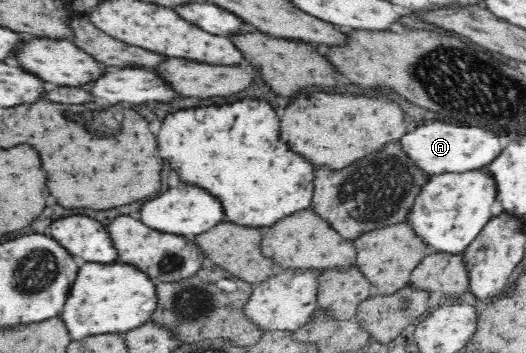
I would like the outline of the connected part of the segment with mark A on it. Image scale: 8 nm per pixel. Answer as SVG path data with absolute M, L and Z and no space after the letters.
M429 122L425 126L419 126L413 132L407 132L401 138L401 148L407 154L407 158L419 166L423 174L445 174L445 172L469 172L469 170L481 170L487 164L491 164L501 154L499 138L495 138L491 132L471 126L451 126L443 122Z

